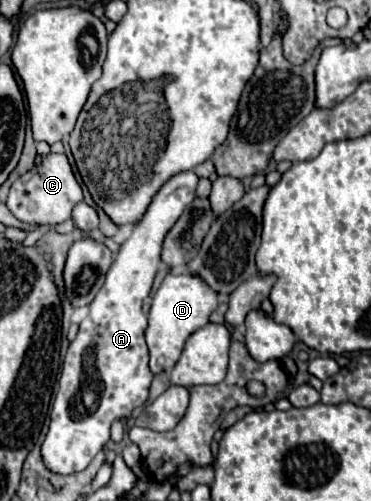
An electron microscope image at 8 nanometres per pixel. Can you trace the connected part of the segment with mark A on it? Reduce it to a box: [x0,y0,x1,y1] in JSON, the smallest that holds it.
[41,171,199,475]

